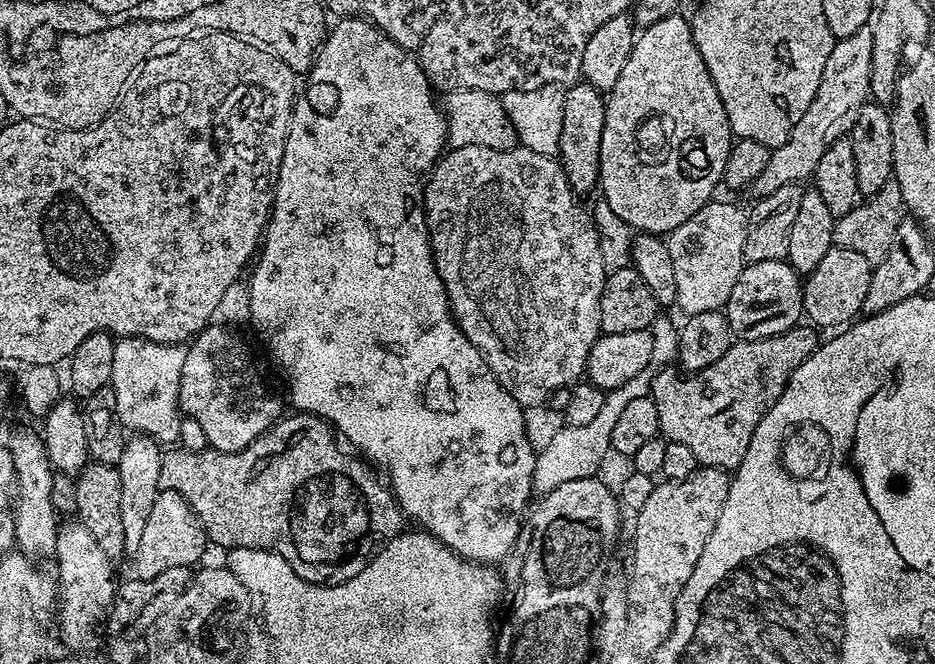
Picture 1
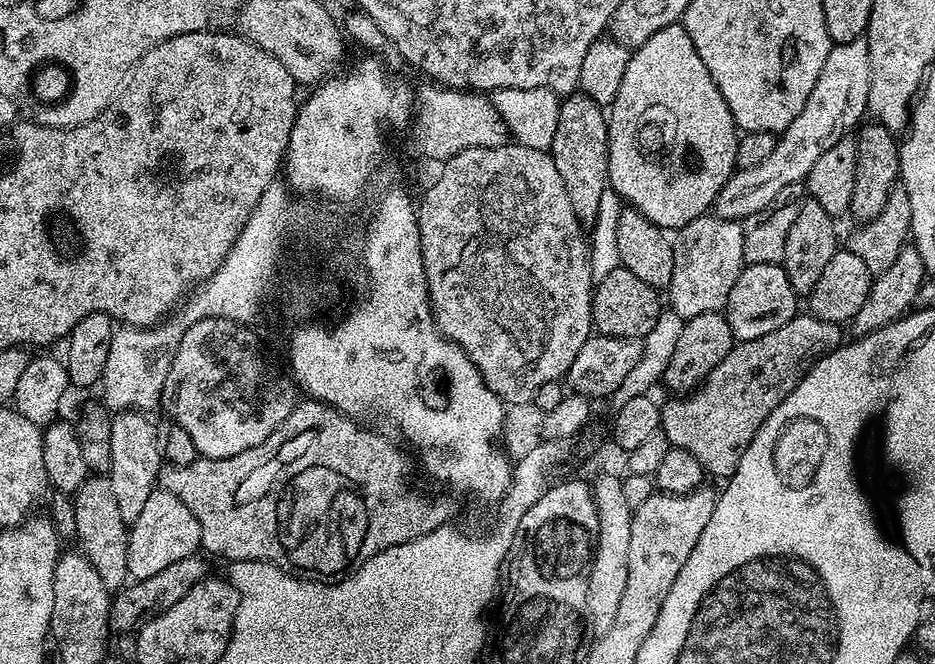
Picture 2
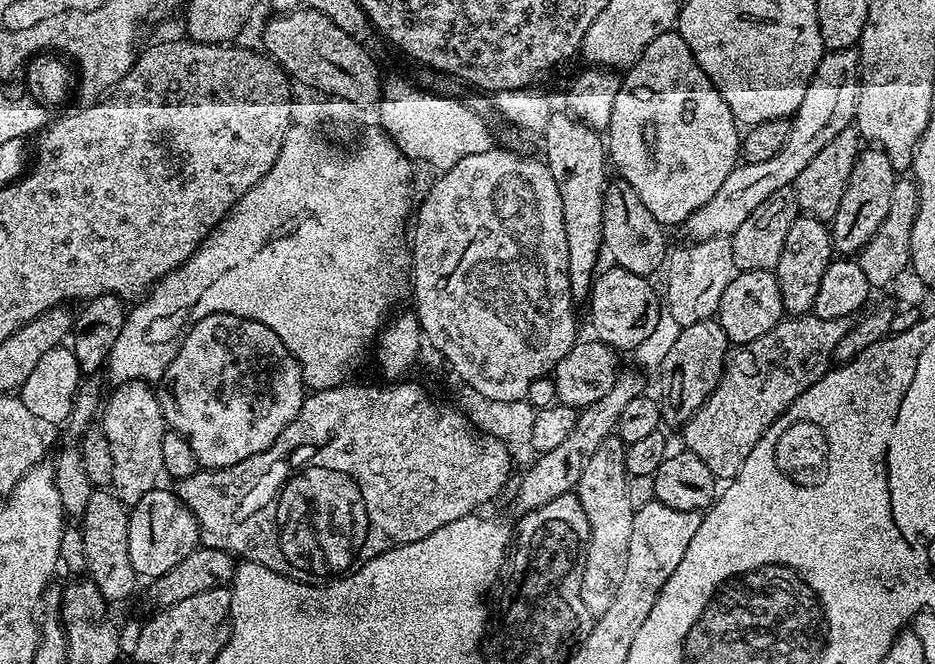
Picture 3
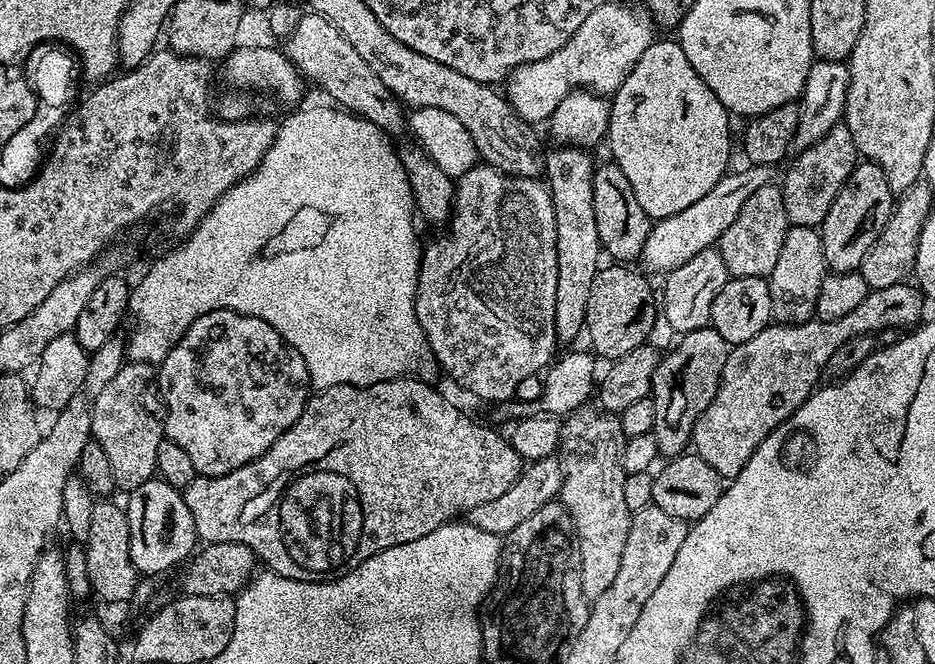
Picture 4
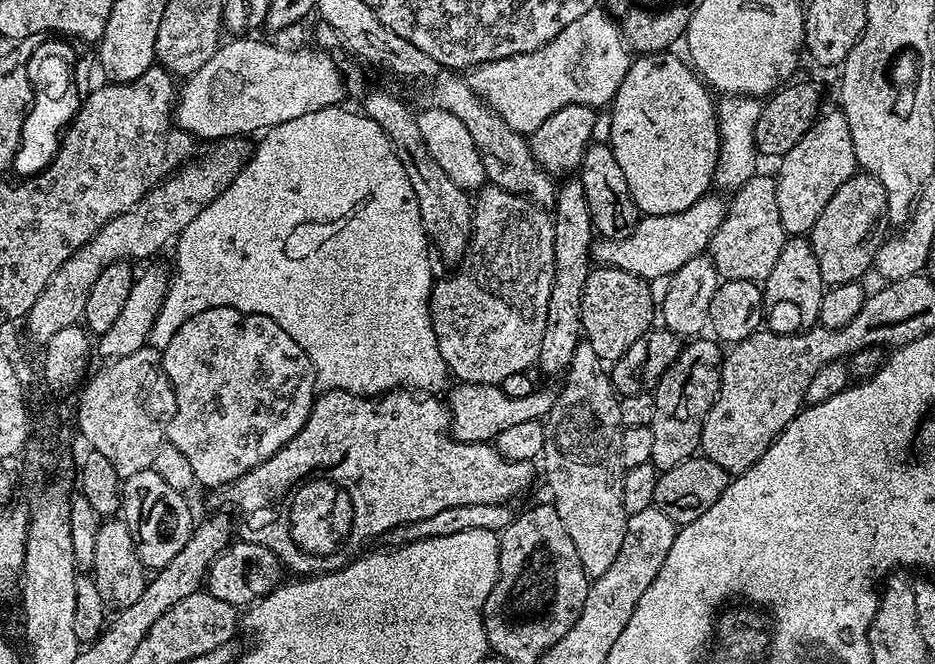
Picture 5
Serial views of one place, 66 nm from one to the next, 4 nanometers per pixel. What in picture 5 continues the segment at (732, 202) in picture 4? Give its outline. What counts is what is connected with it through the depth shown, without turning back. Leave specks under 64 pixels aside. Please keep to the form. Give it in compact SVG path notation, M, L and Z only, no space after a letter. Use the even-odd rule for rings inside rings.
M706 194L698 198L694 206L686 206L686 210L678 214L641 215L632 233L621 239L597 239L592 245L593 261L600 266L621 268L649 282L663 281L686 266L690 258L707 253L708 243L714 238L718 226L722 226L722 218L728 209L723 195L712 195Z

